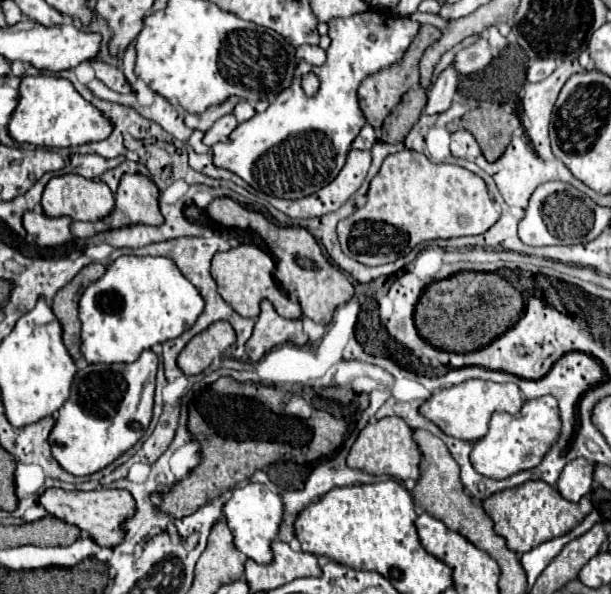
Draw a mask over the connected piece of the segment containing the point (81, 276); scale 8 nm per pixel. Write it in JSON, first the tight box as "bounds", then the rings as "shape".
{"bounds":[52,263,106,361],"shape":[[[92,263],[86,265],[66,287],[62,287],[58,291],[58,295],[54,297],[52,309],[54,315],[60,319],[62,329],[64,329],[64,345],[68,349],[68,353],[76,359],[82,361],[82,351],[80,351],[80,319],[78,319],[78,303],[82,297],[82,291],[92,283],[98,281],[104,275],[106,267],[100,263]]]}

